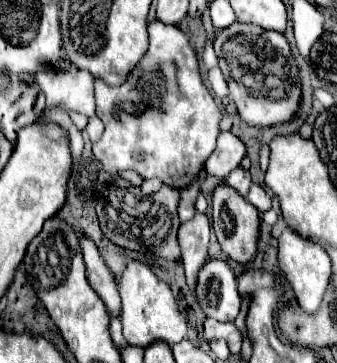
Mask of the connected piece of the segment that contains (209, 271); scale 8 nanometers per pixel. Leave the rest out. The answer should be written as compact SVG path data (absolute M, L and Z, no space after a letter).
M207 260L199 270L197 302L207 318L233 322L241 308L235 274L225 260Z

